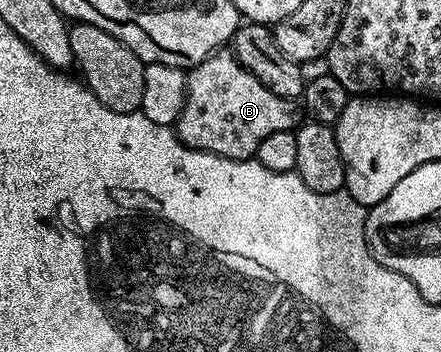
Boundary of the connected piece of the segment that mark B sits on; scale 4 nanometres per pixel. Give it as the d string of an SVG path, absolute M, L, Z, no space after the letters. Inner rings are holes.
M217 51L187 70L186 99L174 126L181 143L203 153L226 159L247 161L255 158L258 143L274 131L295 130L296 109L287 97L274 95L240 63L230 51Z

